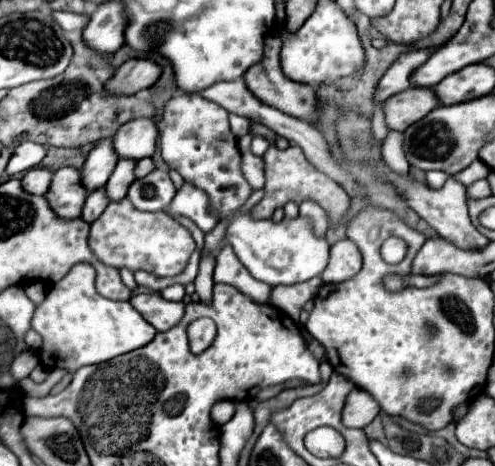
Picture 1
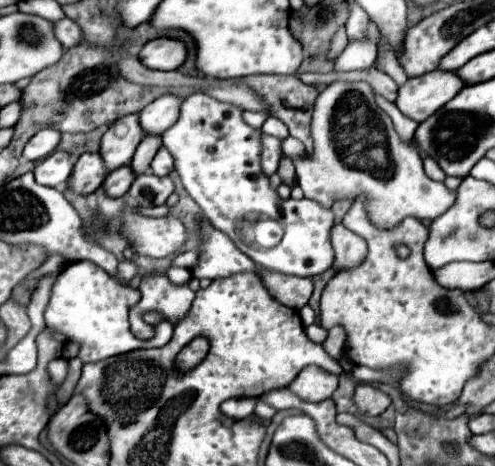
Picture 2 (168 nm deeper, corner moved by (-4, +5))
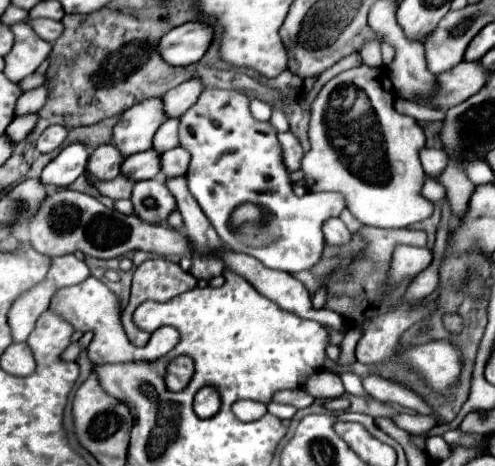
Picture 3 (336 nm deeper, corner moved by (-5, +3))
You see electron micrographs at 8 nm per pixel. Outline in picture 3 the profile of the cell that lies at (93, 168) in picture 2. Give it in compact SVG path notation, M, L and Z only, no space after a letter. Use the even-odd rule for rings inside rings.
M112 142L102 144L92 152L88 160L88 172L98 176L100 180L112 180L120 174L122 162L124 162L124 156Z

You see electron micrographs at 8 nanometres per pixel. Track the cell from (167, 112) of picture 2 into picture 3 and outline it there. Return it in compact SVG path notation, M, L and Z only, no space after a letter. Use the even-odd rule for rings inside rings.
M200 78L186 80L184 84L172 88L164 94L164 112L168 118L180 118L200 96L204 90L204 84Z

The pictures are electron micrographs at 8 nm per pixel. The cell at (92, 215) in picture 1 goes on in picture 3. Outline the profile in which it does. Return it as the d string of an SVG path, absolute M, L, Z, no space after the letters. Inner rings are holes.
M150 148L128 156L122 164L122 174L132 178L134 182L156 178L160 174L160 152Z

